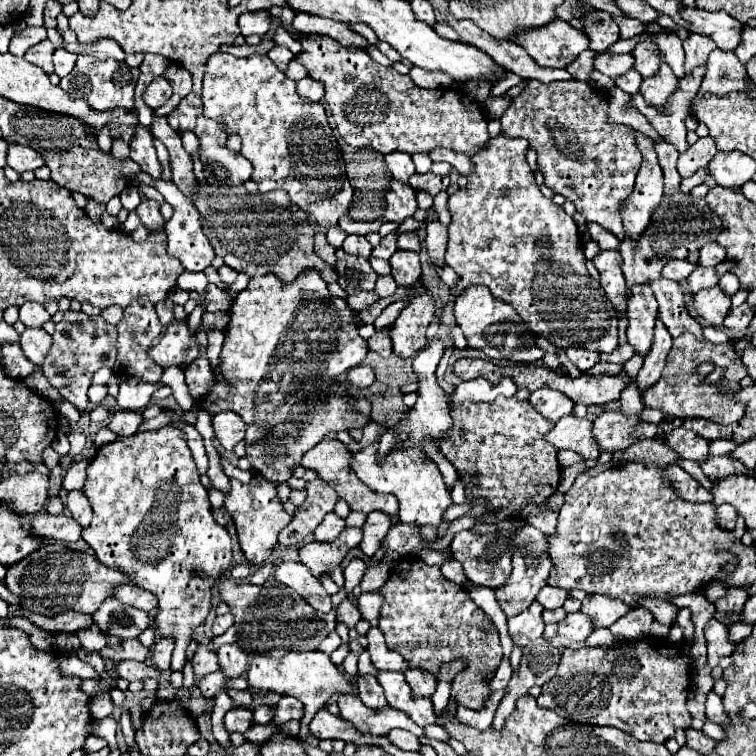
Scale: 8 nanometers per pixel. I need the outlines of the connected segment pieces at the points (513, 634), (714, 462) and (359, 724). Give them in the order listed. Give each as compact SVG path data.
M534 601L522 613L508 617L508 635L516 647L524 649L530 641L542 637L542 633L544 633L542 611L544 611L544 607L540 607L540 603Z
M708 457L704 463L700 463L706 477L728 477L728 475L754 475L754 471L748 471L740 461L724 457Z
M340 695L338 697L338 707L340 707L340 717L356 727L360 733L370 733L370 735L386 735L390 729L400 727L416 737L422 737L422 727L418 727L406 713L398 709L384 709L384 711L372 711L366 709L364 703L360 703L358 695Z

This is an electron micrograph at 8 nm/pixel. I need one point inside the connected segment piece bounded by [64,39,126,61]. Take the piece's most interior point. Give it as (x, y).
(103, 49)

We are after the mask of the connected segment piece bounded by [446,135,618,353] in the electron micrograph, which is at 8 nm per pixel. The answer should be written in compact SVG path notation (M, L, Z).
M504 135L490 139L488 147L472 157L476 169L468 177L468 187L448 199L452 223L448 227L446 265L462 279L454 293L462 293L468 285L486 285L496 299L508 303L536 335L548 339L552 345L560 349L584 347L598 353L610 353L618 347L616 311L600 283L594 281L586 269L584 243L574 219L552 199L542 195L534 181L534 173L526 163L526 151L526 139L508 139Z

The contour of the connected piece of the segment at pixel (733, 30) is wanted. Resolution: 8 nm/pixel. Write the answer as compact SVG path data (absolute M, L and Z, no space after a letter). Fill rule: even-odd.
M684 7L682 17L690 21L690 31L710 35L722 51L734 51L740 43L744 27L726 11L704 11L696 7Z

